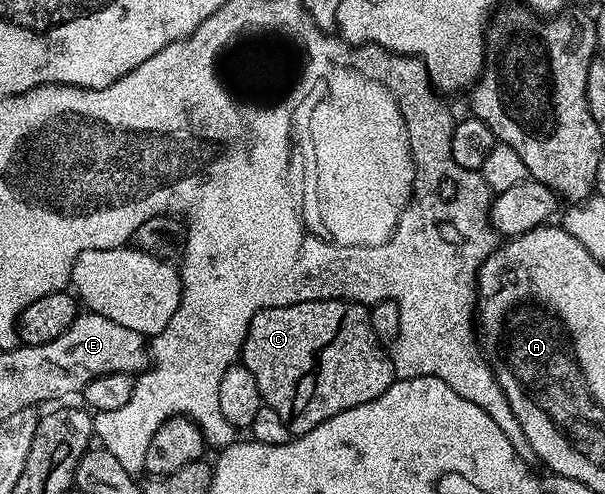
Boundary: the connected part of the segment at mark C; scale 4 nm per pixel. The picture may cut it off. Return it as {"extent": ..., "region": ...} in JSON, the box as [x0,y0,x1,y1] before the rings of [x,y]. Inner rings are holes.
{"extent":[240,296,396,436],"region":[[[338,296],[256,312],[248,324],[240,362],[256,376],[263,403],[280,415],[294,436],[312,432],[348,408],[376,400],[396,381],[391,355],[370,327],[369,309]]]}

